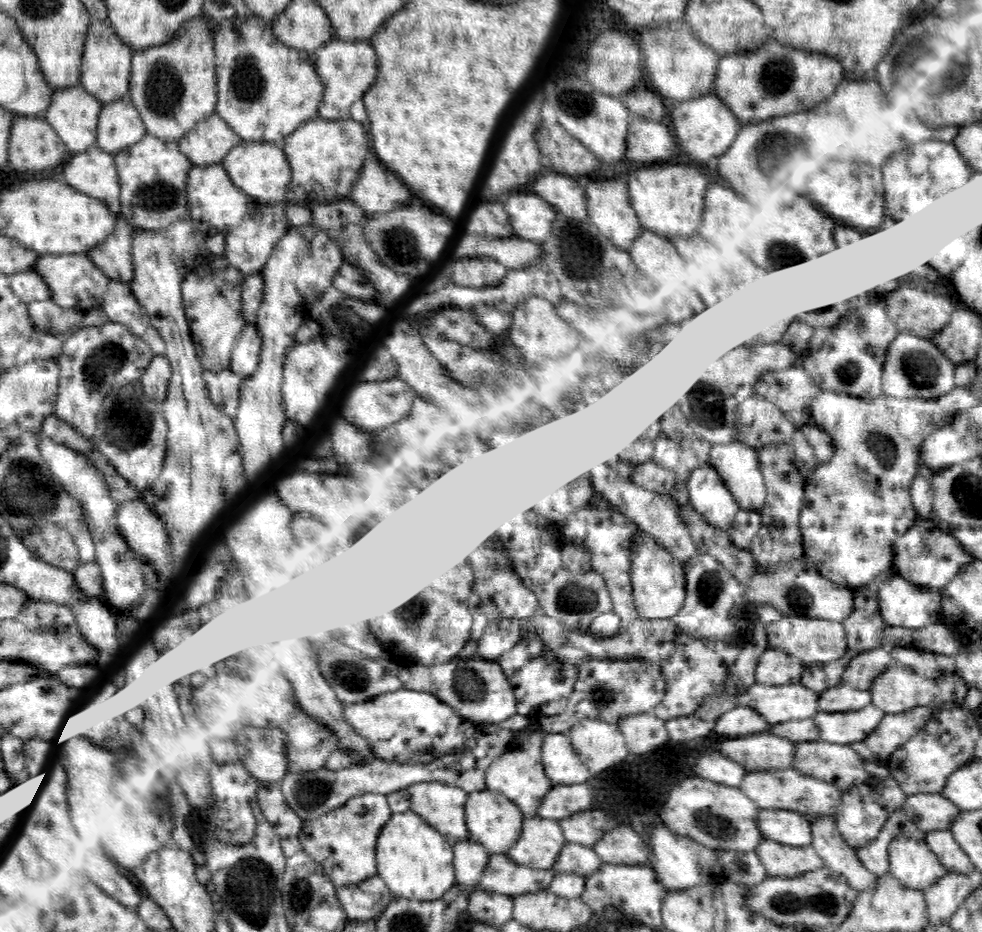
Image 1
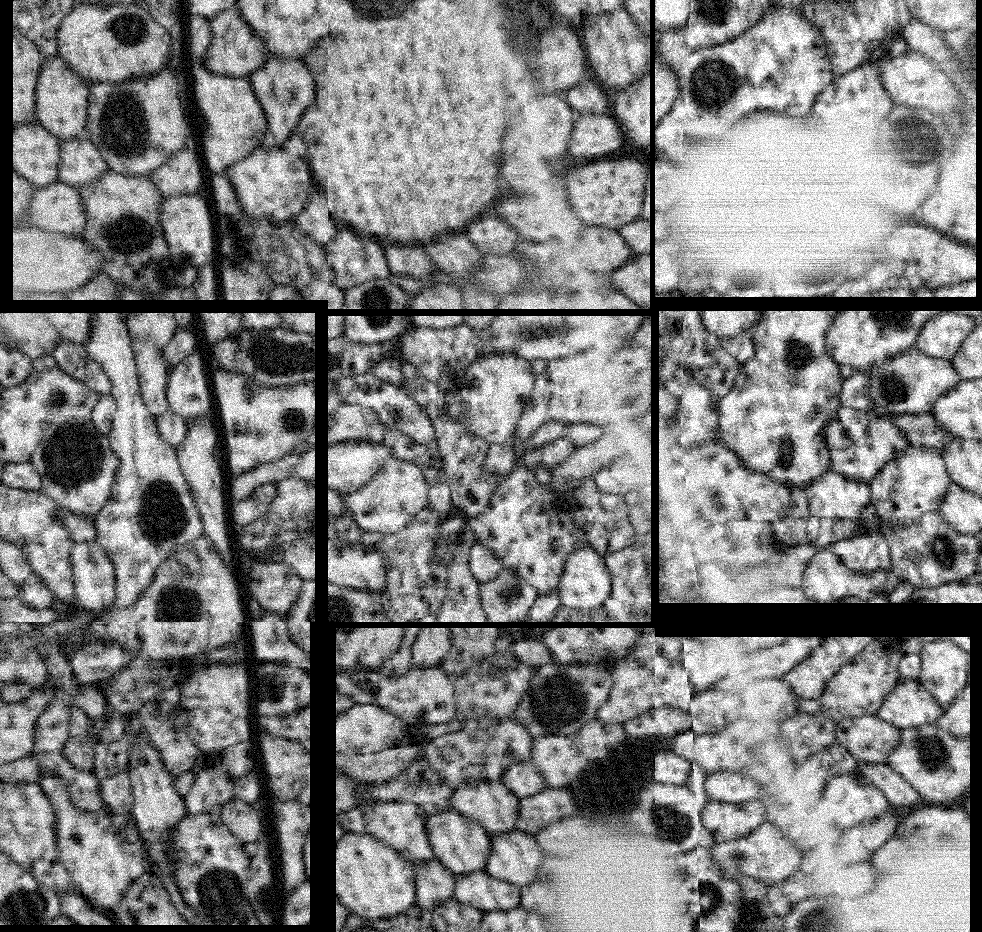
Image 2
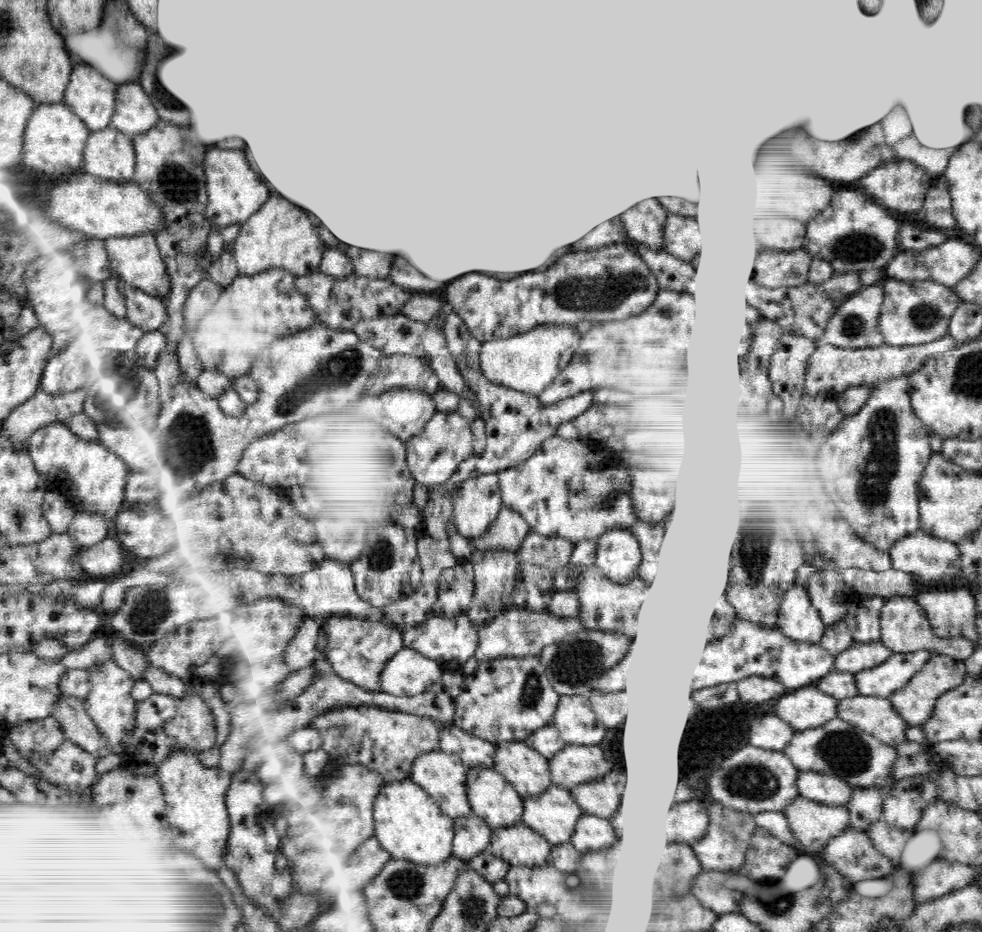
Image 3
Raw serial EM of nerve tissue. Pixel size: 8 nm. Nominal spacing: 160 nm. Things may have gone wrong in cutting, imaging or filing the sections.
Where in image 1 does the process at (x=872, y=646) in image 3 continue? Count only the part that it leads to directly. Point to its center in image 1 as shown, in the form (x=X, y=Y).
(x=843, y=699)

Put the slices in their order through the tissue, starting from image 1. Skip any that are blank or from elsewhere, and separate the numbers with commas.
1, 2, 3

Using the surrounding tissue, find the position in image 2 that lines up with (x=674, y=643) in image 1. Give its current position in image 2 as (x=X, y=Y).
(x=612, y=635)

